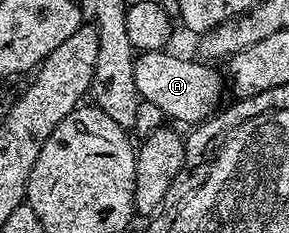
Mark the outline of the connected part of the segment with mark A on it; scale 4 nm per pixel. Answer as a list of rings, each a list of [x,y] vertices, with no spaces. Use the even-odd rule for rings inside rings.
[[[169,50],[140,53],[133,62],[138,97],[146,104],[159,106],[170,121],[178,120],[184,126],[203,123],[222,107],[221,95],[227,92],[227,84],[212,63],[197,60],[172,56]]]

